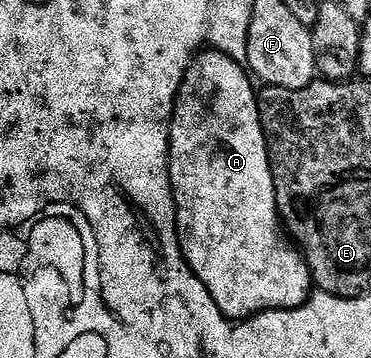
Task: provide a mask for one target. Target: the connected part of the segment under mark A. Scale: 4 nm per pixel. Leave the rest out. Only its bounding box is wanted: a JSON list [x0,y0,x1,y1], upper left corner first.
[169,49,313,320]

